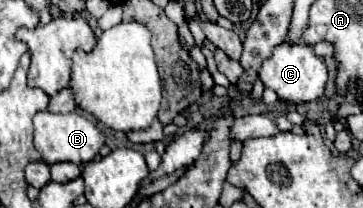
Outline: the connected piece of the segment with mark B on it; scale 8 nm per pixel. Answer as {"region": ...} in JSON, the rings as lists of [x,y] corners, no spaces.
{"region":[[[38,112],[34,116],[34,146],[42,156],[42,162],[56,164],[56,162],[72,162],[76,166],[92,162],[104,144],[104,134],[82,114],[52,114],[52,112]]]}

